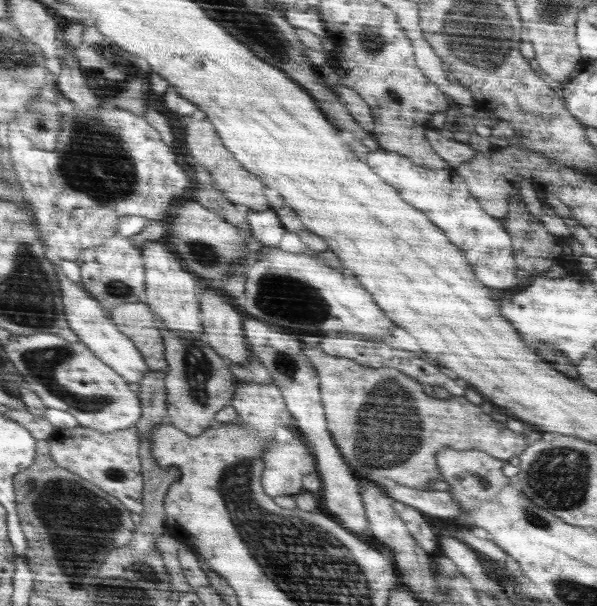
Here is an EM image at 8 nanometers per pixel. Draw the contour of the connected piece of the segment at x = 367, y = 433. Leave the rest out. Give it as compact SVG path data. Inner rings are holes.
M303 346L302 353L313 363L319 375L321 402L325 414L326 428L334 437L334 443L342 453L342 457L358 476L366 478L390 478L402 485L426 490L428 483L443 481L443 477L435 460L436 454L445 447L456 450L479 449L492 457L508 460L519 456L528 445L524 439L524 430L516 434L506 425L494 421L484 415L478 405L468 403L464 397L454 399L434 399L422 393L418 381L404 377L396 368L373 368L360 365L347 357L326 354L320 347Z

